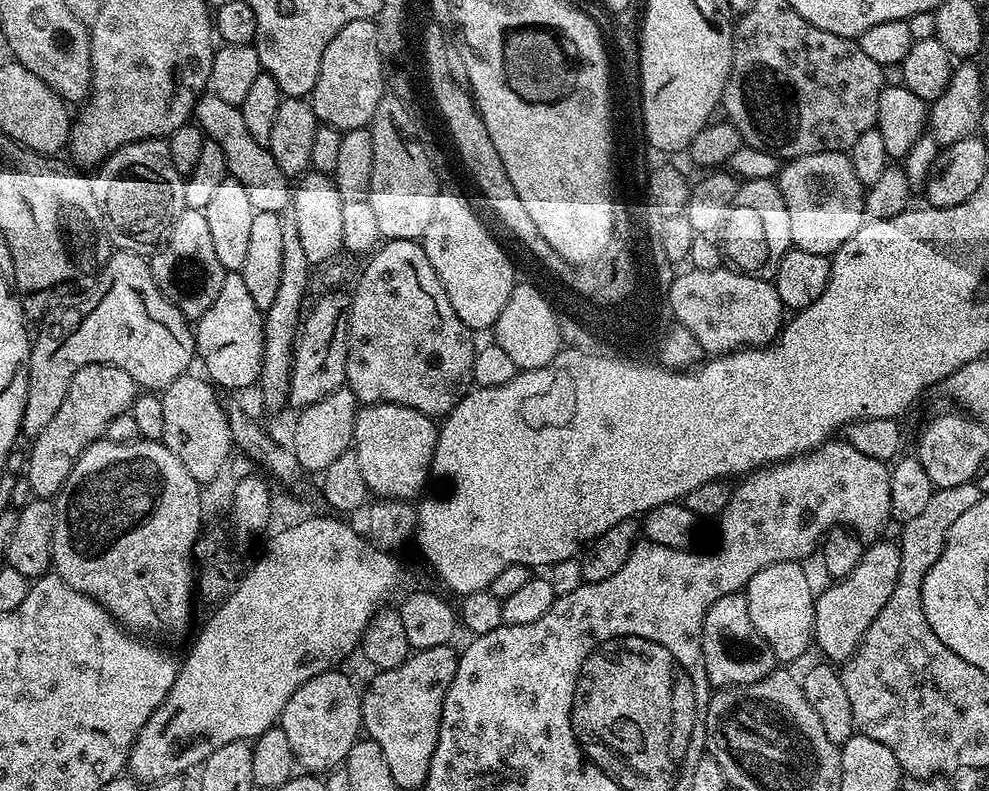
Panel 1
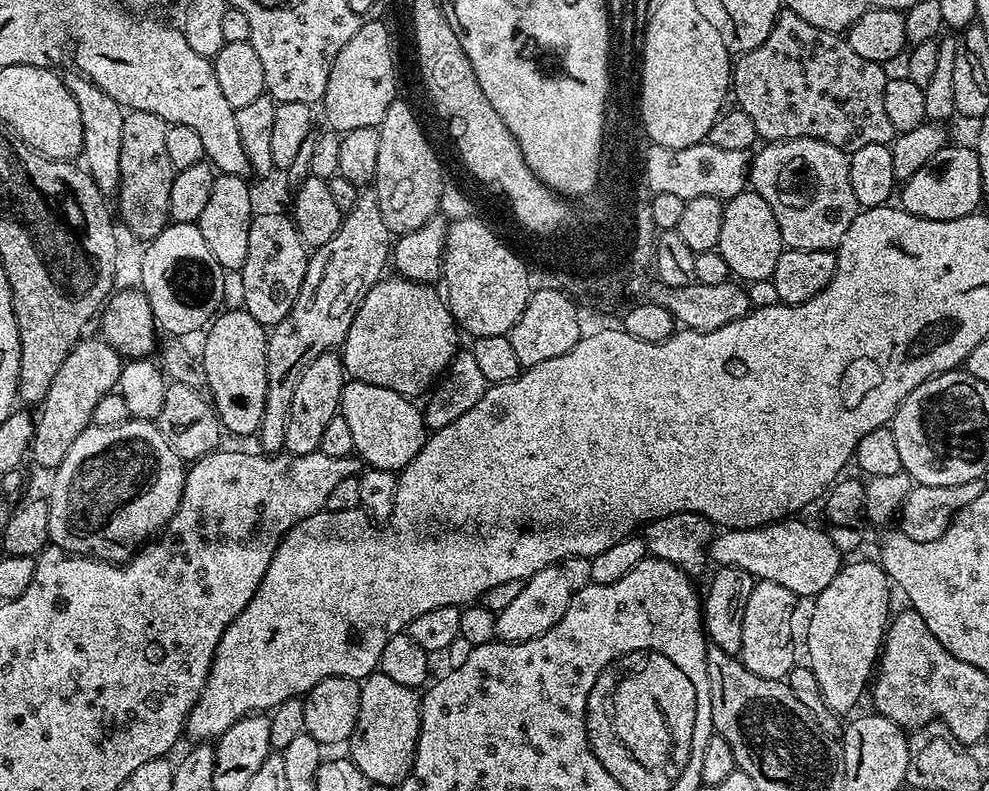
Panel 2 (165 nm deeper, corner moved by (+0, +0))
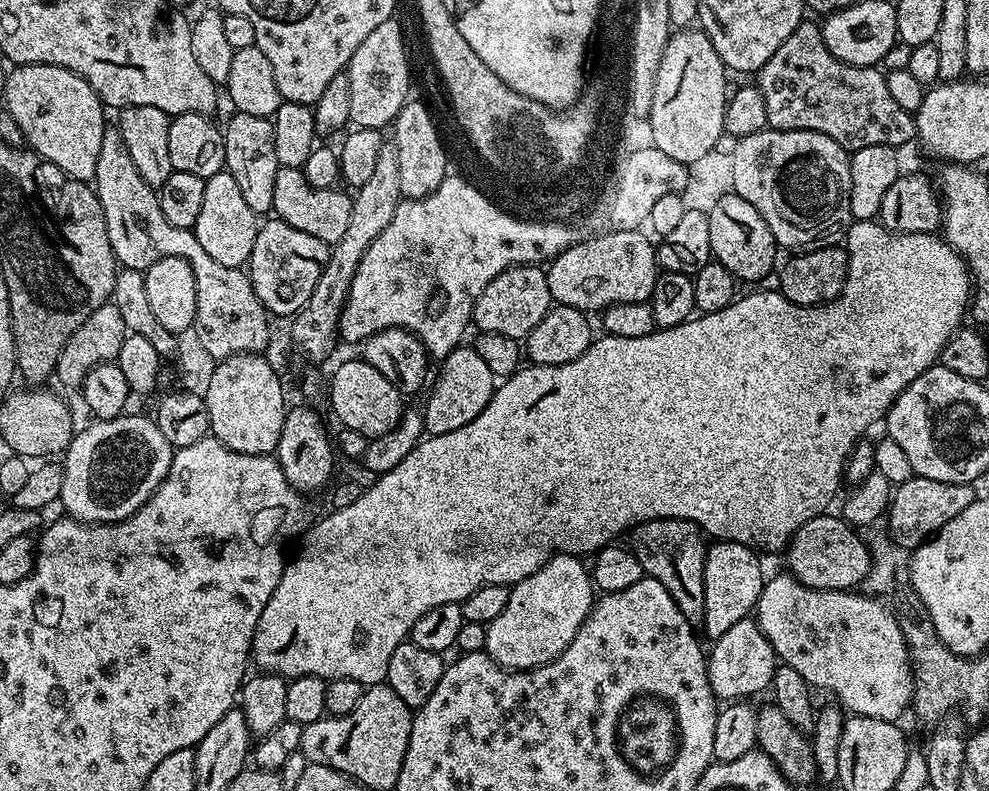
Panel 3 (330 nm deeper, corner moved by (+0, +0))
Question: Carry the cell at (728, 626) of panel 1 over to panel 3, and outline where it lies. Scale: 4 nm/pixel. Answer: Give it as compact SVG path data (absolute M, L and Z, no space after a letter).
M716 540L707 545L704 553L706 608L702 628L709 632L709 637L726 634L734 622L742 622L753 615L766 579L766 572L760 569L759 558L761 559L753 549L733 540Z

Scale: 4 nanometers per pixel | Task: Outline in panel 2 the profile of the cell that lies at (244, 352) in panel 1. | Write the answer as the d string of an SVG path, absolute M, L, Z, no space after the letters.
M236 306L227 312L221 311L206 329L208 337L204 340L202 359L206 366L208 392L214 403L220 426L225 433L233 432L236 436L255 437L260 430L262 414L266 410L266 350L268 332L265 325L258 323L243 307Z

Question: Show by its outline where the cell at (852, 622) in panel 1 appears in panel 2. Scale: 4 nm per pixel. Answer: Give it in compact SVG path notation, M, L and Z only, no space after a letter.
M875 559L856 560L841 566L830 586L811 601L806 663L818 678L818 690L822 690L822 698L832 712L845 714L863 696L865 699L890 623L888 588L890 581L880 563Z

